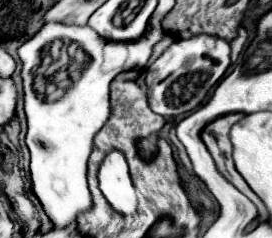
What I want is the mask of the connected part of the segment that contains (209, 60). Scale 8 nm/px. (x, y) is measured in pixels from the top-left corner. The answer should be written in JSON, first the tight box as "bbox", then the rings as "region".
{"bbox":[147,34,229,118],"region":[[[199,34],[187,40],[175,40],[147,70],[149,108],[165,118],[195,110],[229,68],[229,44],[217,36]]]}

